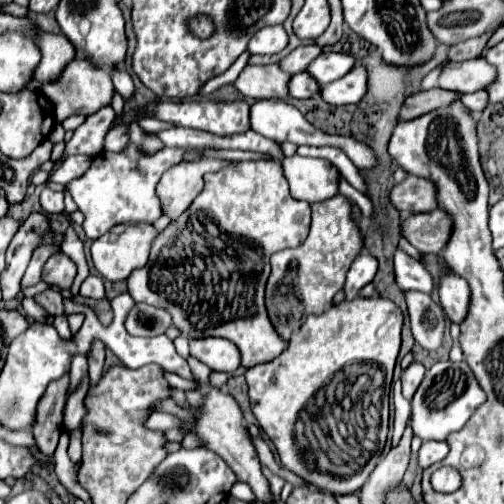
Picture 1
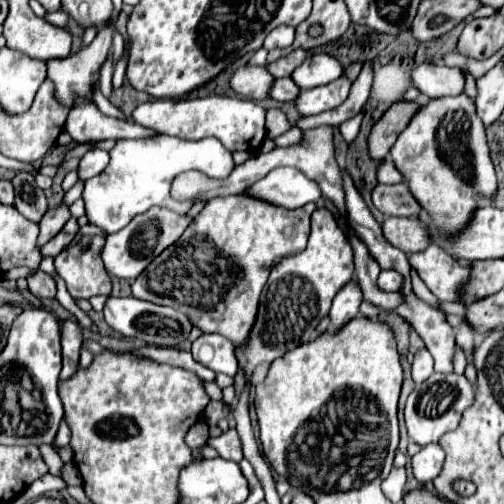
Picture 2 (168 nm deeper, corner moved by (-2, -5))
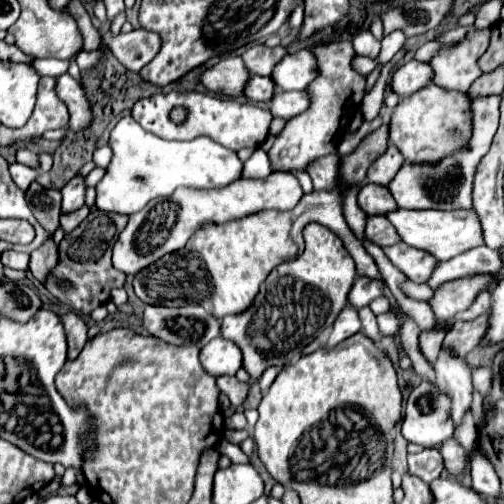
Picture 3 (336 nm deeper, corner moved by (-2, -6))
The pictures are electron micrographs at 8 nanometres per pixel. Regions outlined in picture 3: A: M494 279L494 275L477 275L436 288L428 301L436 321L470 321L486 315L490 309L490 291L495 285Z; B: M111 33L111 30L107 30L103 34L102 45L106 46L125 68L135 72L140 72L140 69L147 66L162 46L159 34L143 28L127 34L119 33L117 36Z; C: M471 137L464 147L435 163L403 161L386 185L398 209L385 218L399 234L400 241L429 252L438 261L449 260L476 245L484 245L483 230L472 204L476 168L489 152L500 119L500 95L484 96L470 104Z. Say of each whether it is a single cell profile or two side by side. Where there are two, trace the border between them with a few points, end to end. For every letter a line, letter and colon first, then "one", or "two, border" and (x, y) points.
A: two, border (489, 291), (486, 288), (482, 288), (476, 294), (470, 306), (460, 311), (454, 318)
B: one
C: two, border (398, 209), (435, 209), (472, 209)

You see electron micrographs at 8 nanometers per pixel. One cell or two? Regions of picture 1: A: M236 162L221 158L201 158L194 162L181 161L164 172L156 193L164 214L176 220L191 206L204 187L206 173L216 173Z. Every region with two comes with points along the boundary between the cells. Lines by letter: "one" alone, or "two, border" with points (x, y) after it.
A: one

